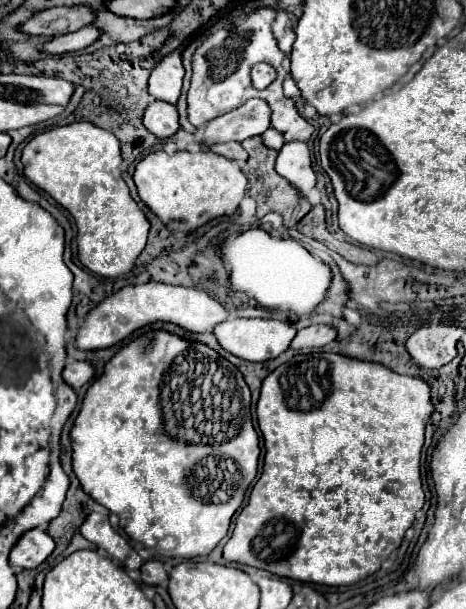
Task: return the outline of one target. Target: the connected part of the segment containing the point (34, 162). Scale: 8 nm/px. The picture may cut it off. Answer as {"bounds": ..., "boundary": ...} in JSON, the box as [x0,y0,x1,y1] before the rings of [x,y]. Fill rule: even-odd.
{"bounds":[21,121,149,279],"boundary":[[[89,121],[53,127],[35,135],[21,151],[23,173],[33,185],[63,205],[77,225],[79,261],[99,277],[115,279],[129,273],[143,251],[149,221],[129,195],[121,177],[119,139]]]}

